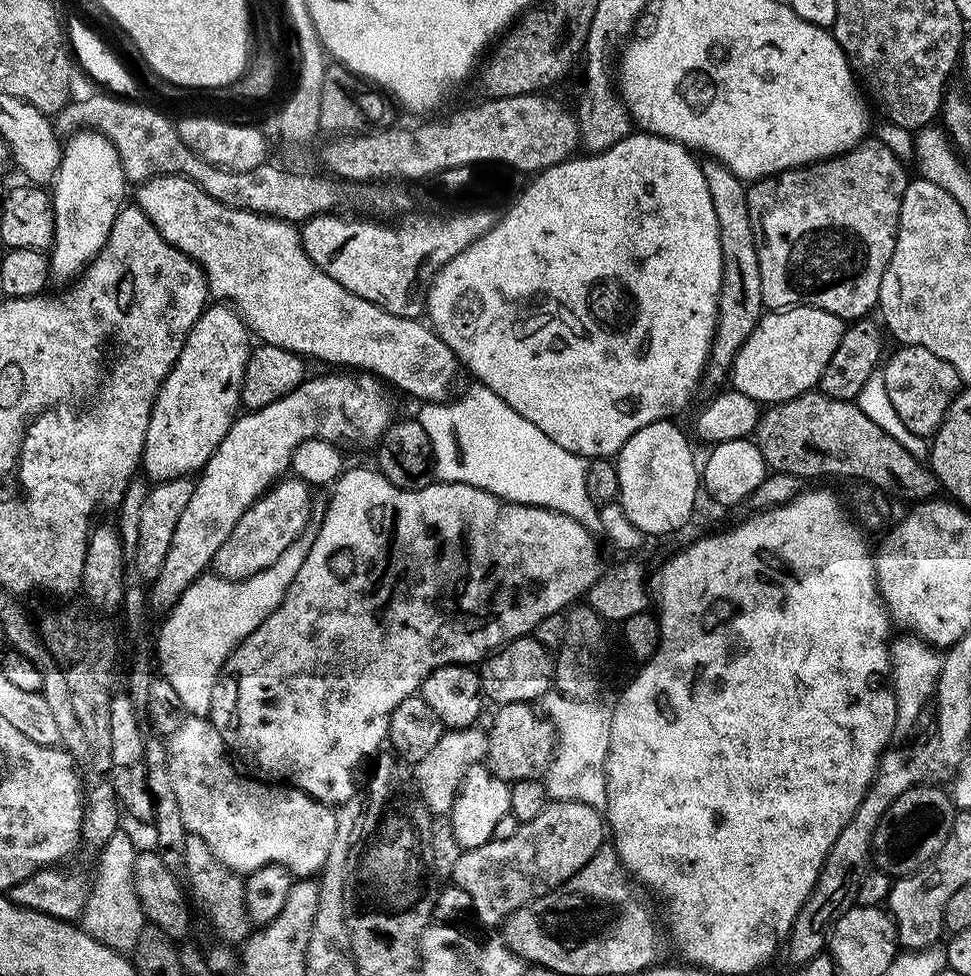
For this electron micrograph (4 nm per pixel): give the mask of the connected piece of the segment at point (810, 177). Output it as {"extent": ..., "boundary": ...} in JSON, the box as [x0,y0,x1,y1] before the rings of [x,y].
{"extent":[748,142,910,322],"boundary":[[[861,142],[851,152],[841,152],[829,160],[778,172],[748,188],[748,209],[765,309],[821,308],[839,320],[855,322],[879,305],[882,274],[886,274],[894,254],[902,194],[910,176],[904,173],[905,161],[887,143],[868,143]]]}

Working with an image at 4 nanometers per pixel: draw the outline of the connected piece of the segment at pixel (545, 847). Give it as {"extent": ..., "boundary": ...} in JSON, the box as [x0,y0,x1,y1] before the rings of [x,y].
{"extent":[450,799,606,925],"boundary":[[[549,799],[546,810],[542,810],[542,814],[538,814],[530,822],[517,824],[510,838],[491,839],[477,848],[461,851],[450,880],[464,889],[471,911],[476,911],[476,916],[482,923],[499,925],[523,904],[529,904],[534,898],[553,892],[558,886],[574,878],[574,874],[578,874],[578,870],[582,870],[582,866],[586,866],[586,862],[590,862],[590,858],[594,858],[594,854],[598,854],[605,844],[606,820],[601,809],[582,801]]]}

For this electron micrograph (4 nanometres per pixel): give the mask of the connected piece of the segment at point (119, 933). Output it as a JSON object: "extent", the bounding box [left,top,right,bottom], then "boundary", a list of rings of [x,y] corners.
{"extent":[82,826,146,954],"boundary":[[[124,826],[116,828],[100,849],[96,882],[91,883],[90,895],[82,913],[84,931],[89,932],[95,940],[105,944],[107,948],[113,948],[115,952],[121,954],[131,953],[138,942],[138,934],[142,934],[142,930],[146,927],[144,912],[140,909],[132,881],[138,846],[135,846],[126,828]]]}

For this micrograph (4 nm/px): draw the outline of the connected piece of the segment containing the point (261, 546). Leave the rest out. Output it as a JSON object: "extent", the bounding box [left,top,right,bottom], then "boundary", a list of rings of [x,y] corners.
{"extent":[214,478,313,580],"boundary":[[[299,478],[285,479],[280,489],[269,498],[268,504],[272,509],[261,520],[256,520],[244,533],[233,535],[218,550],[214,561],[214,572],[219,577],[228,580],[244,580],[260,571],[274,566],[282,552],[302,534],[310,518],[313,489]]]}

